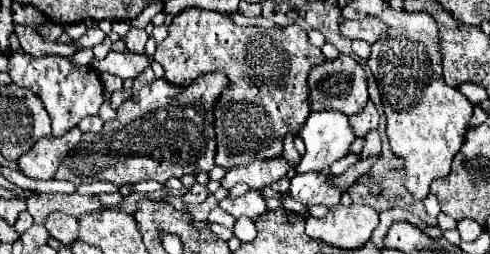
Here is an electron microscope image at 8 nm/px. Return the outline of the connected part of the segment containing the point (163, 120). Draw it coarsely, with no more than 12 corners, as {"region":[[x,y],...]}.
{"region":[[156,79],[56,179],[122,187],[208,173],[228,79]]}

